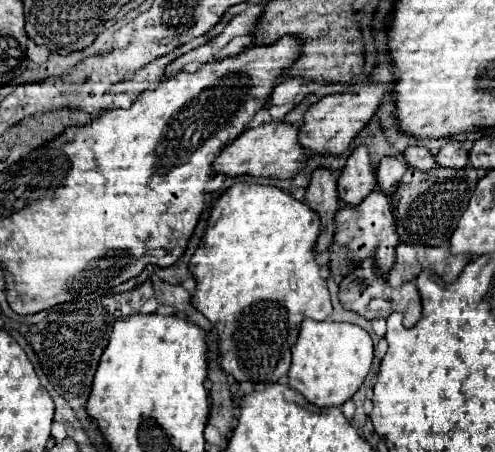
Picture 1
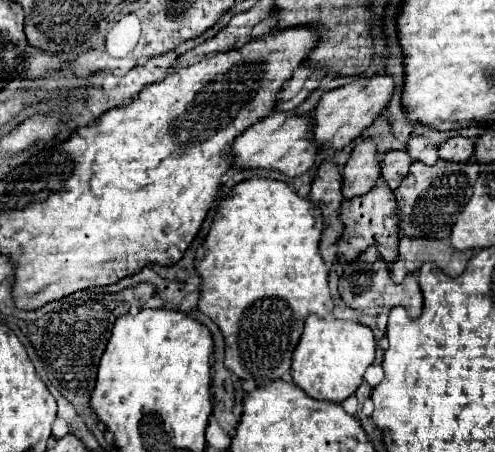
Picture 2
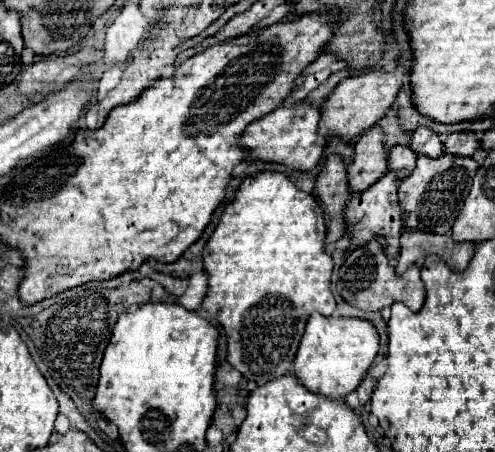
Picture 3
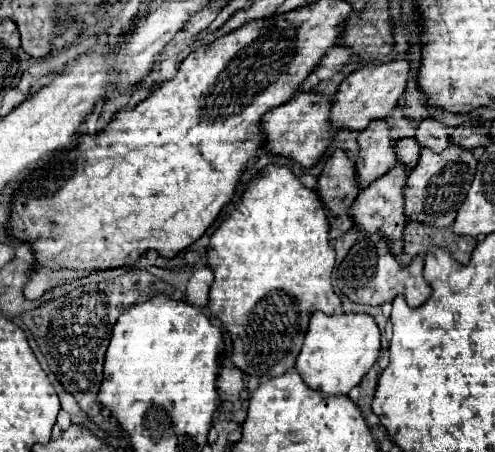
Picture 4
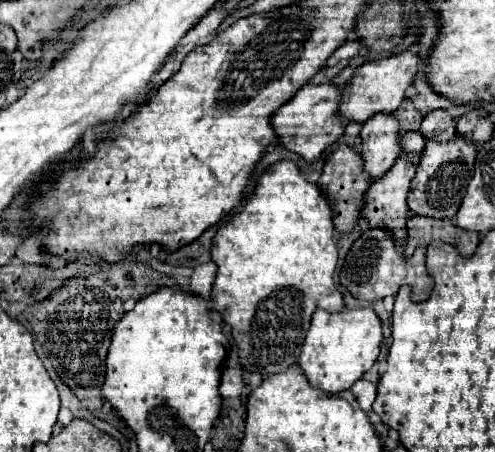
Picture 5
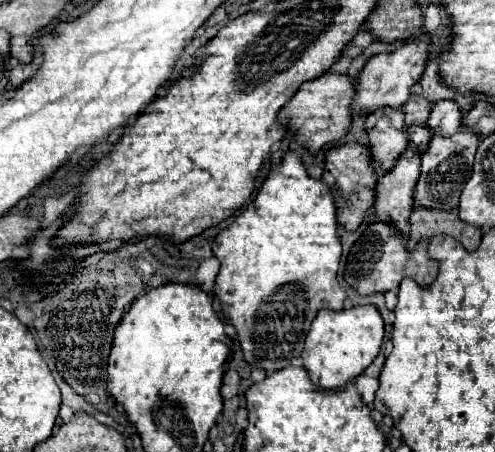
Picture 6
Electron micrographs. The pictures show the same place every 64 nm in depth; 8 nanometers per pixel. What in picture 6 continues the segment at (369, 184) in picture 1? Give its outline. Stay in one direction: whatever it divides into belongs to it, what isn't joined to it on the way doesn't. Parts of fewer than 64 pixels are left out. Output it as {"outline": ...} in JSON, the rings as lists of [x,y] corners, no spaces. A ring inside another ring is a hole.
{"outline":[[[382,108],[372,112],[364,130],[368,134],[368,148],[372,152],[372,166],[376,172],[386,174],[408,148],[404,114],[396,108]]]}

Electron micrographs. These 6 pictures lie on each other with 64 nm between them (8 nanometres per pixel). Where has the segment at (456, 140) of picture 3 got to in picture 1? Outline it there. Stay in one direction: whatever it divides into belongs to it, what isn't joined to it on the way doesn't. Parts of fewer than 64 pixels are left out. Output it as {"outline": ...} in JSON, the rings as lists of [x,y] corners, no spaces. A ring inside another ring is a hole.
{"outline":[[[450,142],[436,154],[436,164],[442,168],[464,168],[468,166],[468,152],[460,142]]]}

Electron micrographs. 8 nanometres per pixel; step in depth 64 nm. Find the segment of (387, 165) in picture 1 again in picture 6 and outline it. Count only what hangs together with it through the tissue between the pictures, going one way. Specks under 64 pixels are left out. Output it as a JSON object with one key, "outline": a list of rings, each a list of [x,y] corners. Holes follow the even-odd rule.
{"outline":[[[410,126],[408,128],[408,142],[410,142],[412,148],[416,148],[416,154],[426,152],[430,138],[432,138],[432,132],[424,126]]]}

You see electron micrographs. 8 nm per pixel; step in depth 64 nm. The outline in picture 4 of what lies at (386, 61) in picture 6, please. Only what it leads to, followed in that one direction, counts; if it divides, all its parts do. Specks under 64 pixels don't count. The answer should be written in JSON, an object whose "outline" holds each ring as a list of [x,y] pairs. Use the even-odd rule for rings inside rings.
{"outline":[[[396,60],[396,62],[388,62],[388,64],[368,64],[352,74],[348,74],[338,92],[332,98],[332,126],[338,130],[364,130],[368,128],[368,124],[372,120],[380,120],[386,118],[398,98],[402,96],[404,88],[406,88],[406,76],[410,72],[410,62],[406,60]]]}

